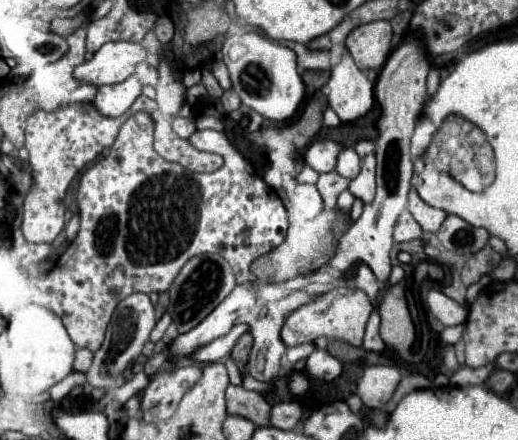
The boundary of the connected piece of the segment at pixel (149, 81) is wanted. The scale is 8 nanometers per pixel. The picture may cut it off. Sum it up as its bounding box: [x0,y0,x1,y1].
[135,63,159,85]

